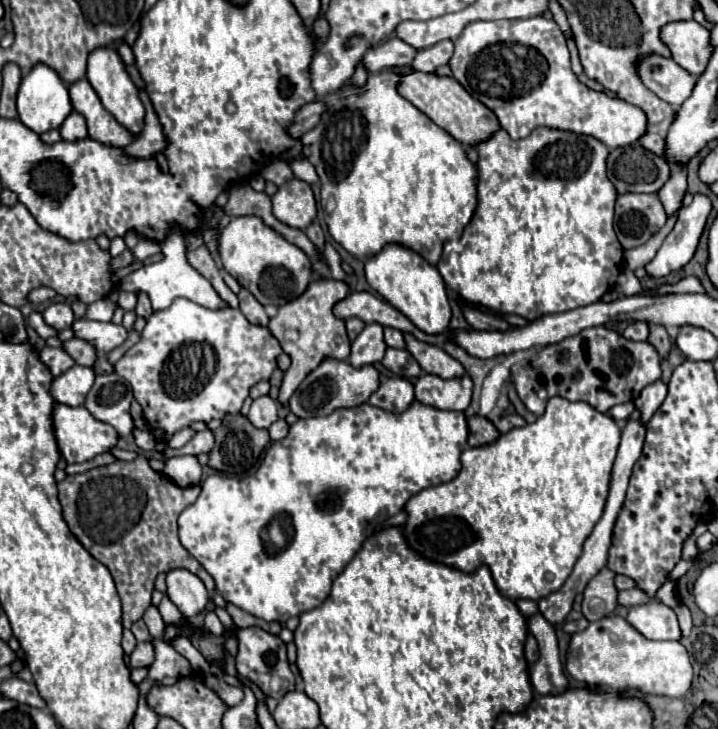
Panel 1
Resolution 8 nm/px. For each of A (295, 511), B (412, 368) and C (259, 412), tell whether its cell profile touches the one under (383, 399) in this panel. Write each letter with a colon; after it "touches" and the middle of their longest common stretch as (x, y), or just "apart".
A: touches (389, 410)
B: touches (400, 376)
C: apart

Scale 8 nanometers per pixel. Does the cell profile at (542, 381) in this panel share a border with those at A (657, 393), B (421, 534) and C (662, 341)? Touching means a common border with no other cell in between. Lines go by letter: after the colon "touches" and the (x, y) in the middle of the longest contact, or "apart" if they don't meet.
A: touches (644, 387)
B: touches (572, 400)
C: touches (655, 348)

